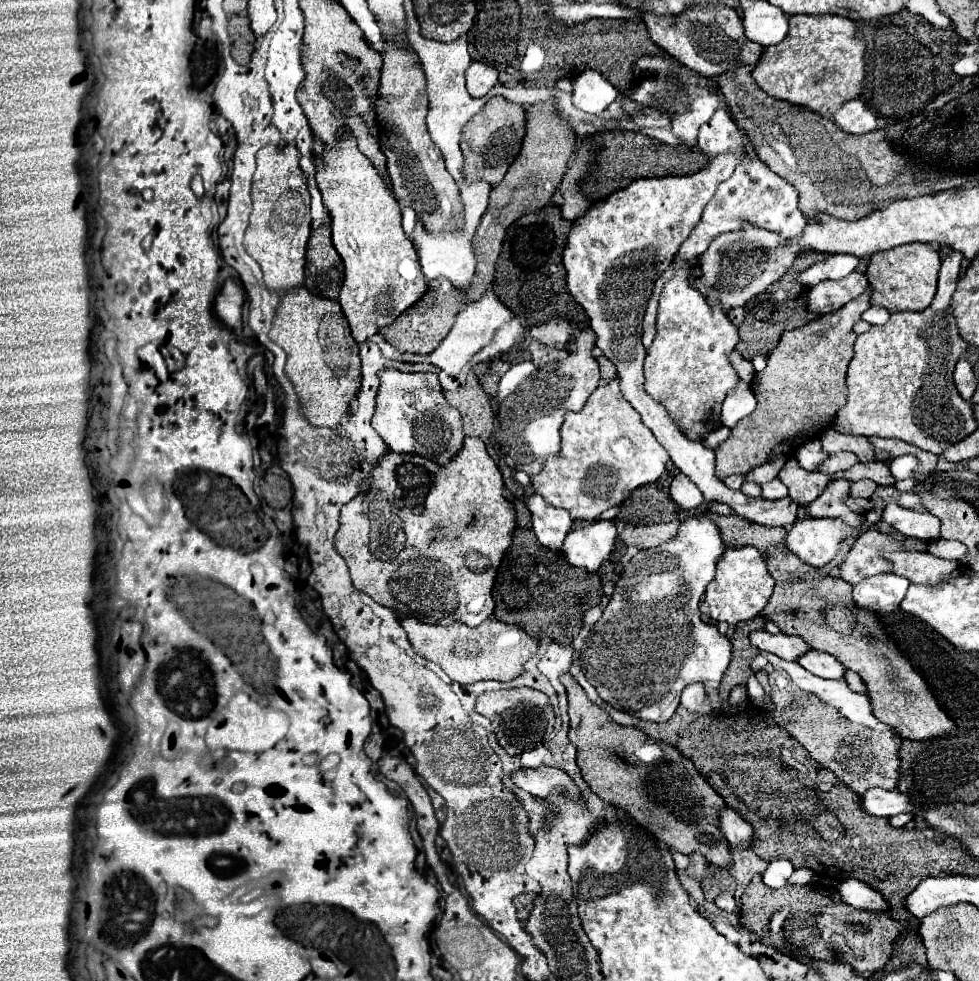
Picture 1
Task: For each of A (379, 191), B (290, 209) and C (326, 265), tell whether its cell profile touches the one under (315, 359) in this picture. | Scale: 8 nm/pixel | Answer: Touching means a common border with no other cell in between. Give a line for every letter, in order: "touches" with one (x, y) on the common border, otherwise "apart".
A: touches (347, 323)
B: touches (294, 289)
C: touches (318, 296)

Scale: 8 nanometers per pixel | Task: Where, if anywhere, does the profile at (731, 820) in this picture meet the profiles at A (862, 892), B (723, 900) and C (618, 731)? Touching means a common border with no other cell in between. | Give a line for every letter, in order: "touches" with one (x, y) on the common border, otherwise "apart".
A: apart
B: apart
C: touches (719, 826)

